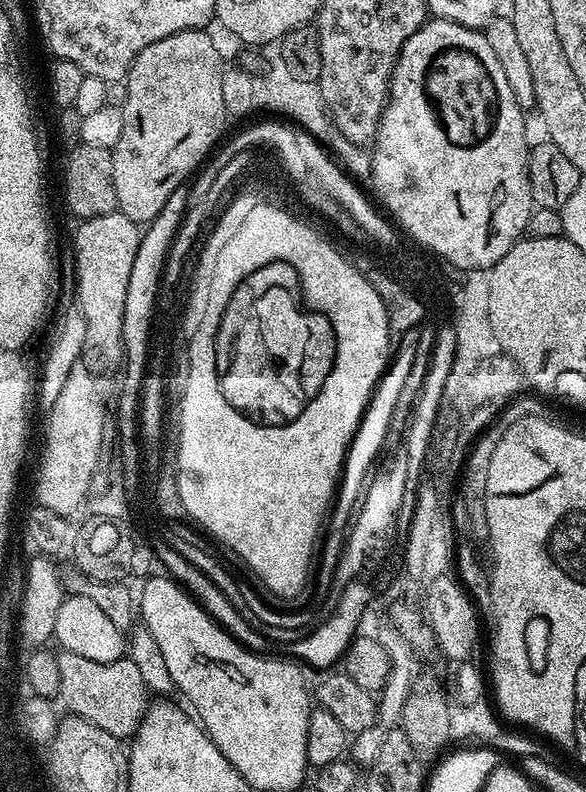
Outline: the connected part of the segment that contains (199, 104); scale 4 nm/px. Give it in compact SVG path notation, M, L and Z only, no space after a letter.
M195 28L170 34L162 38L162 42L154 42L139 52L134 58L132 69L128 71L128 97L123 106L122 138L118 138L110 151L114 162L116 207L135 224L147 226L158 214L158 210L166 206L166 198L181 188L205 163L209 153L221 143L220 135L224 132L226 121L222 102L222 74L226 64L224 60L220 61L220 52L208 34L207 31Z

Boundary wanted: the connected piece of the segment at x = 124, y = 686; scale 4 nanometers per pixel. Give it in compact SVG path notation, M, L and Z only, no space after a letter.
M62 650L57 653L56 661L61 675L58 698L71 715L82 717L119 740L135 735L150 702L150 694L132 660L123 656L112 663L98 663L73 651Z

